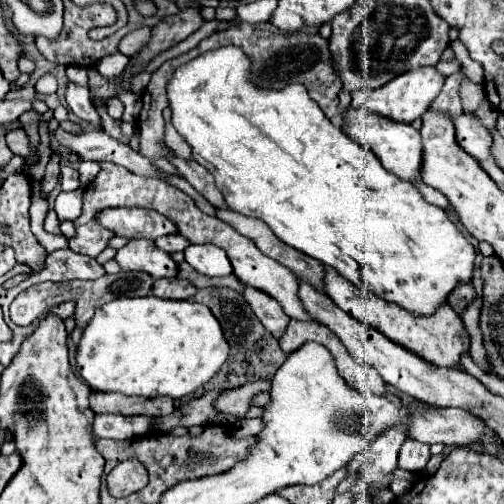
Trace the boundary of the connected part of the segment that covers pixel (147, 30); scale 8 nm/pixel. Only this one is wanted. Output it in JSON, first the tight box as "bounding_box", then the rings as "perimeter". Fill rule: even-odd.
{"bounding_box":[119,27,151,57],"perimeter":[[[141,27],[141,29],[129,33],[129,35],[119,43],[119,51],[121,51],[123,55],[131,57],[131,55],[135,55],[149,39],[151,39],[151,27]]]}

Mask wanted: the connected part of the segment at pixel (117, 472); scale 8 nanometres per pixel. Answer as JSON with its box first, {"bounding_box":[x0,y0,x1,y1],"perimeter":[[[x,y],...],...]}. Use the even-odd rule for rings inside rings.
{"bounding_box":[107,461,147,497],"perimeter":[[[139,461],[119,463],[111,475],[107,475],[107,489],[113,497],[125,497],[147,485],[147,469]]]}

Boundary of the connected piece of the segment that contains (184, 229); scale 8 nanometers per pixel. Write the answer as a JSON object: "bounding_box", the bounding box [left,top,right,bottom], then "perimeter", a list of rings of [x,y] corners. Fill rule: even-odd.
{"bounding_box":[75,163,313,321],"perimeter":[[[101,163],[99,175],[85,187],[85,193],[83,193],[83,213],[81,213],[79,219],[75,219],[75,227],[91,221],[95,217],[95,213],[99,213],[103,209],[109,209],[109,207],[143,207],[143,209],[153,209],[153,211],[165,215],[167,219],[175,221],[177,233],[183,235],[189,243],[213,243],[213,245],[221,247],[227,253],[227,257],[229,257],[229,261],[233,265],[233,273],[237,275],[237,279],[243,281],[245,285],[251,285],[251,287],[267,291],[271,297],[275,297],[281,303],[283,311],[289,317],[305,319],[305,321],[313,319],[311,315],[307,315],[307,311],[303,309],[303,305],[301,305],[301,301],[297,297],[297,277],[295,277],[295,273],[291,273],[291,269],[287,269],[279,261],[263,255],[255,247],[255,243],[251,239],[239,235],[225,221],[221,221],[217,217],[211,217],[211,215],[216,216],[215,208],[183,177],[165,174],[164,180],[167,183],[163,183],[157,177],[135,175],[129,169],[125,169],[121,165],[115,165],[115,163]]]}

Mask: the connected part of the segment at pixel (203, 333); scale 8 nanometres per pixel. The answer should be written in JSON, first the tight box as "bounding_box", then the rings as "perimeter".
{"bounding_box":[77,295,229,399],"perimeter":[[[147,295],[141,299],[115,299],[95,311],[93,321],[83,331],[77,349],[77,367],[93,391],[117,391],[123,395],[139,397],[169,395],[173,399],[181,399],[207,383],[221,369],[227,357],[229,343],[219,321],[213,317],[207,305],[195,303],[191,299],[175,301]]]}

